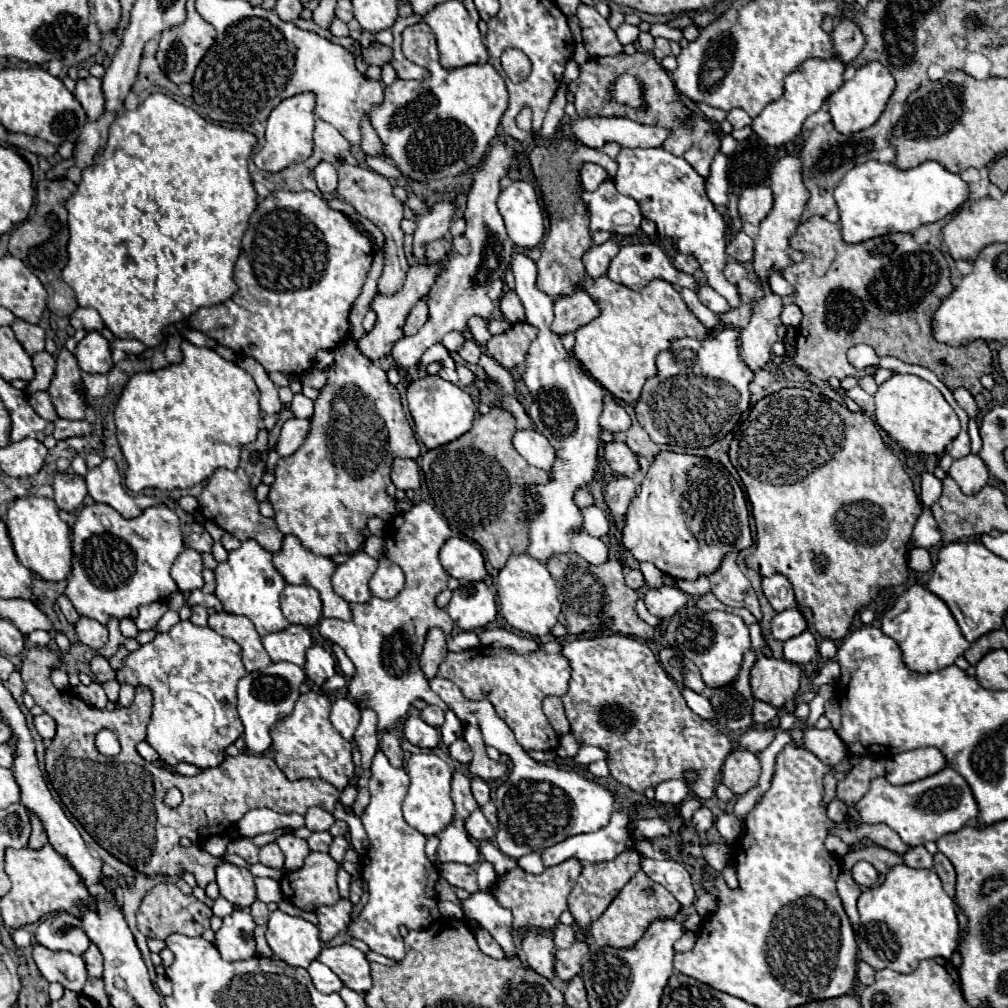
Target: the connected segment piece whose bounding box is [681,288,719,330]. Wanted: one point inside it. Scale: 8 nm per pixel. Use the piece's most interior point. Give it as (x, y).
(709, 319)

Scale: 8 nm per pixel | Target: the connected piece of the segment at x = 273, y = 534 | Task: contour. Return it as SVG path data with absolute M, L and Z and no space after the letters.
M267 430L259 431L256 440L251 442L249 446L245 446L245 450L241 454L241 464L239 464L237 470L233 470L233 472L225 470L225 468L215 470L215 474L209 478L207 486L199 494L197 502L199 502L199 512L203 514L205 520L215 522L219 528L233 534L239 540L253 538L265 550L275 554L275 552L279 552L279 548L283 544L283 534L279 534L273 520L261 516L259 502L255 498L255 488L261 484L261 478L265 474L265 460L267 460L267 454L269 454L268 438L269 432Z

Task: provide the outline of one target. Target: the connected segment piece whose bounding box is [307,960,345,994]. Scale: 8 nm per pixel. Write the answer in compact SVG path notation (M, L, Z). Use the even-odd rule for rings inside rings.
M313 960L311 966L307 968L307 972L311 974L315 988L319 988L319 990L325 992L325 994L339 992L339 988L345 986L343 980L339 980L339 976L335 976L335 974L333 974L325 964L321 964L319 960Z

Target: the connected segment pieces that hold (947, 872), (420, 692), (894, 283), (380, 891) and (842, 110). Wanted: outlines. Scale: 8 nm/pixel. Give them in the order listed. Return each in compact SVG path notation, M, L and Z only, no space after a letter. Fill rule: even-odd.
M937 852L935 856L935 864L933 864L933 870L939 874L941 882L943 882L943 888L945 892L955 898L955 884L957 884L957 872L953 868L953 864L947 860L947 856L943 856L941 852Z
M427 502L413 504L407 512L397 514L387 526L385 542L387 556L393 562L399 562L407 574L405 588L393 600L371 598L363 604L351 604L353 620L349 622L323 618L319 624L321 636L339 644L355 664L357 672L351 678L349 692L357 700L359 708L373 708L377 712L379 730L387 730L401 720L417 698L427 704L443 706L419 670L419 652L431 628L437 626L445 634L451 634L455 626L449 614L435 604L437 594L447 588L449 580L449 574L439 562L439 550L449 538L451 528Z
M813 216L807 222L799 224L797 232L789 240L791 248L803 252L803 262L793 264L783 272L783 278L795 288L795 294L783 296L783 304L795 304L803 312L801 326L797 330L797 350L793 356L793 364L819 378L819 380L829 380L829 378L839 378L843 380L845 376L853 378L863 378L875 372L873 368L855 368L847 360L847 350L855 344L869 344L877 352L877 356L895 356L903 362L909 364L919 364L929 368L939 376L939 380L949 388L965 388L973 396L977 396L983 386L979 382L981 374L991 374L991 362L993 354L989 346L983 340L975 340L967 346L947 346L939 344L933 334L927 330L927 318L933 316L937 310L939 302L951 294L953 286L949 282L949 268L945 256L939 252L939 248L931 244L917 244L911 234L887 234L879 238L871 238L859 244L845 244L841 238L841 230L837 224L827 222L821 216ZM867 320L867 324L861 328L861 322ZM855 334L861 334L859 338L853 338Z
M379 750L373 758L371 778L369 778L371 802L365 808L365 812L361 814L361 822L363 822L369 842L371 842L367 856L363 858L363 868L361 868L363 878L369 884L369 902L363 906L359 916L349 924L347 932L349 932L349 938L363 940L373 952L379 952L383 956L401 956L401 952L405 952L405 950L403 950L403 938L399 934L399 927L405 925L410 930L429 928L434 922L430 912L437 904L435 880L439 880L439 870L425 854L425 836L421 832L415 832L415 828L411 828L401 814L401 804L407 794L407 788L409 788L409 774L403 768L391 766L387 756Z
M875 60L875 62L867 62L865 66L857 68L855 76L851 80L843 82L843 86L837 92L833 92L827 100L829 114L831 114L835 128L841 134L853 134L853 132L869 128L883 114L885 104L891 98L893 90L895 90L895 78L891 76L891 70L887 66L883 66Z

